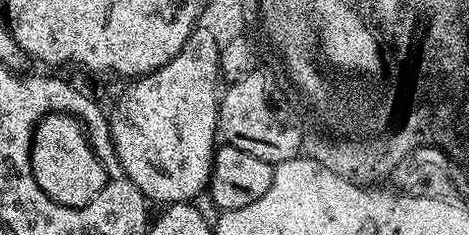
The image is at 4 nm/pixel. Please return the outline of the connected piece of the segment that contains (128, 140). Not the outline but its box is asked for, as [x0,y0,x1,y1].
[109,25,220,205]

